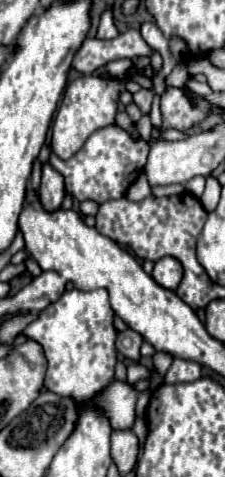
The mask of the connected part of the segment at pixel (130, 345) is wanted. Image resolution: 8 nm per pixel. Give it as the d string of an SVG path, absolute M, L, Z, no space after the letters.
M127 328L127 330L123 330L123 332L117 332L115 346L117 346L117 350L119 350L125 358L137 362L137 360L139 360L139 346L141 346L141 342L143 342L143 338L141 338L135 330Z

